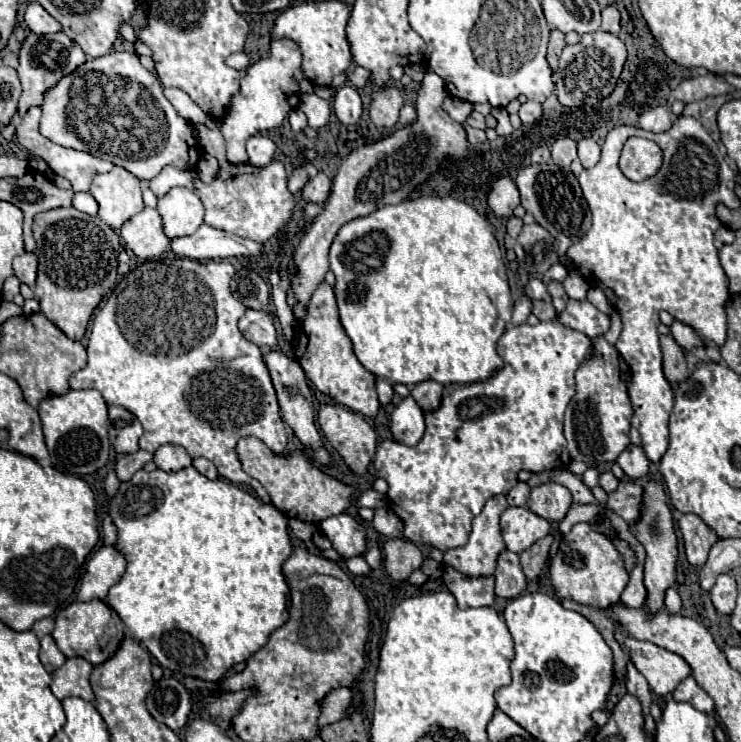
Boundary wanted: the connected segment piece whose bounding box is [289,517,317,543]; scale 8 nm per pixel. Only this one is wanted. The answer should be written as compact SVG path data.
M293 517L289 519L289 529L293 531L295 537L299 537L299 539L305 541L305 543L309 543L309 541L313 539L313 533L317 531L315 525L305 523L305 521L301 521L301 519L293 519Z

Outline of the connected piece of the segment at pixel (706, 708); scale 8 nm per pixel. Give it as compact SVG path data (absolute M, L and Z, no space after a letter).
M687 677L679 683L679 687L673 691L673 699L675 701L687 701L695 709L699 709L701 713L707 713L707 715L715 713L713 701L709 701L707 693L697 685L697 681L693 677Z

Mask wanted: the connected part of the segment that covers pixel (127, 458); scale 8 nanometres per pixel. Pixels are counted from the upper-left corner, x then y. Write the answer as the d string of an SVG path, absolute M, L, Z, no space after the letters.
M139 449L139 451L131 453L131 455L123 455L123 457L117 461L117 477L119 477L119 481L131 479L139 469L143 469L143 465L145 465L147 461L151 461L152 459L153 453L143 451L143 449Z

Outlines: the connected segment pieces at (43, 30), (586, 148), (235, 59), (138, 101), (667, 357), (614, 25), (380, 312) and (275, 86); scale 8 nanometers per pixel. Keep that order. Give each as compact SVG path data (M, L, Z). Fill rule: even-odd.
M29 3L25 11L25 23L37 35L49 35L61 31L61 23L57 23L57 19L53 19L39 3Z
M579 139L577 151L579 151L579 161L581 161L583 169L593 167L599 161L599 155L601 155L601 149L593 139Z
M239 51L239 53L233 53L231 57L227 57L227 61L225 61L229 67L233 67L233 69L247 69L249 67L249 55L245 53L245 51Z
M133 51L87 59L45 91L41 133L61 147L89 151L111 161L139 179L153 179L165 165L195 167L201 155L201 145L191 135L191 123L177 115L165 99L159 79L139 63Z
M661 335L661 351L663 351L663 371L669 383L681 383L689 377L685 351L675 343L671 335Z
M609 5L601 11L603 15L603 23L601 23L601 29L603 31L609 31L613 35L619 35L619 29L621 29L621 17L619 17L619 11L615 5Z
M417 197L417 199L407 199L397 205L385 205L377 211L373 211L367 217L353 219L345 223L339 233L333 239L333 245L329 249L329 263L331 271L335 273L335 299L339 305L339 319L353 341L355 355L359 363L371 371L377 377L387 379L389 383L403 383L403 385L417 385L421 381L437 381L443 385L449 383L473 383L473 381L485 381L493 377L501 367L503 359L497 355L495 345L507 325L511 323L511 313L513 313L513 303L511 303L511 291L507 283L507 269L503 263L503 255L499 249L499 243L493 235L493 227L487 219L483 219L471 205L463 201L453 199L453 197Z
M271 41L269 55L253 63L247 75L241 79L241 91L233 95L229 113L221 125L221 133L227 141L227 159L231 163L247 163L249 157L243 155L245 141L261 129L279 127L291 109L299 103L297 81L303 79L301 73L301 51L293 41Z

